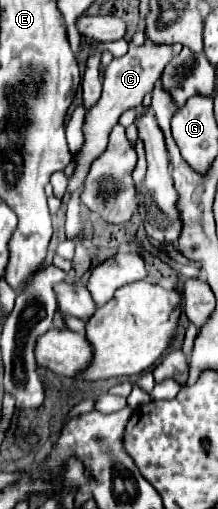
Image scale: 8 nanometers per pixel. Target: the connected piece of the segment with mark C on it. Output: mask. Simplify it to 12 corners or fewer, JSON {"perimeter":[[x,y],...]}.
{"perimeter":[[129,44],[105,70],[83,122],[85,146],[67,192],[105,150],[125,110],[152,96],[181,44]]}

